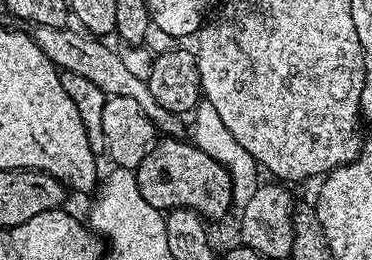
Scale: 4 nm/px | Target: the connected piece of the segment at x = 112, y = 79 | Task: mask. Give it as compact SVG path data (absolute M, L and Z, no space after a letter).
M34 27L32 34L36 45L40 45L40 49L54 62L55 67L62 71L80 73L80 77L88 77L88 81L100 85L100 89L107 97L112 95L132 97L132 101L136 101L136 105L140 105L140 109L144 109L144 113L148 113L148 117L154 122L155 128L163 136L178 137L183 134L183 120L158 104L156 97L152 97L146 81L135 78L130 70L124 69L124 64L117 50L113 51L112 48L105 47L102 44L105 42L99 41L81 30L70 30L66 27Z

